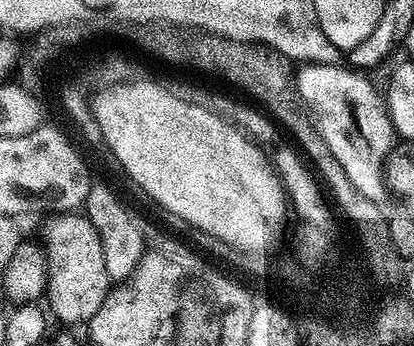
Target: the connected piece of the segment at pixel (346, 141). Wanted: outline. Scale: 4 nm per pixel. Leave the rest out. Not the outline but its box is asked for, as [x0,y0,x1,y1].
[296,64,395,204]

